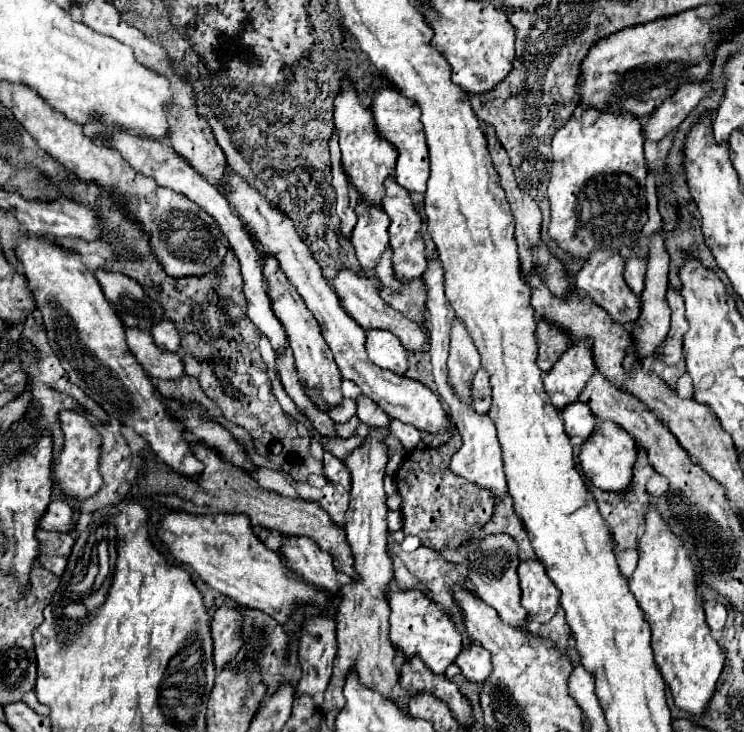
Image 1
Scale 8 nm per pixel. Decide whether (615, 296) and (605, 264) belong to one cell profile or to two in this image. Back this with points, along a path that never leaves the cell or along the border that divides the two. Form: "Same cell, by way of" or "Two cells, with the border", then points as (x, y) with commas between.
Same cell, by way of (613, 279)

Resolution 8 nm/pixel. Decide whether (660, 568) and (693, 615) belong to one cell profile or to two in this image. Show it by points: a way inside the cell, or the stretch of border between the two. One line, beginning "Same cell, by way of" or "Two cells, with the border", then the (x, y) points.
Same cell, by way of (687, 609)

